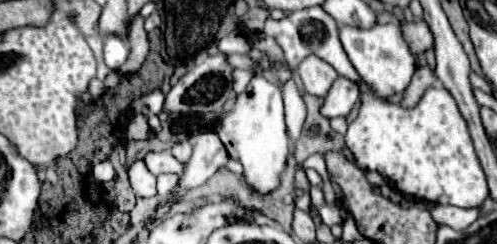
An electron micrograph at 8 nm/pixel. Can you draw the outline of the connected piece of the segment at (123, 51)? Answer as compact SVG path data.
M106 36L104 40L104 62L110 70L118 70L128 58L128 42L118 36Z

